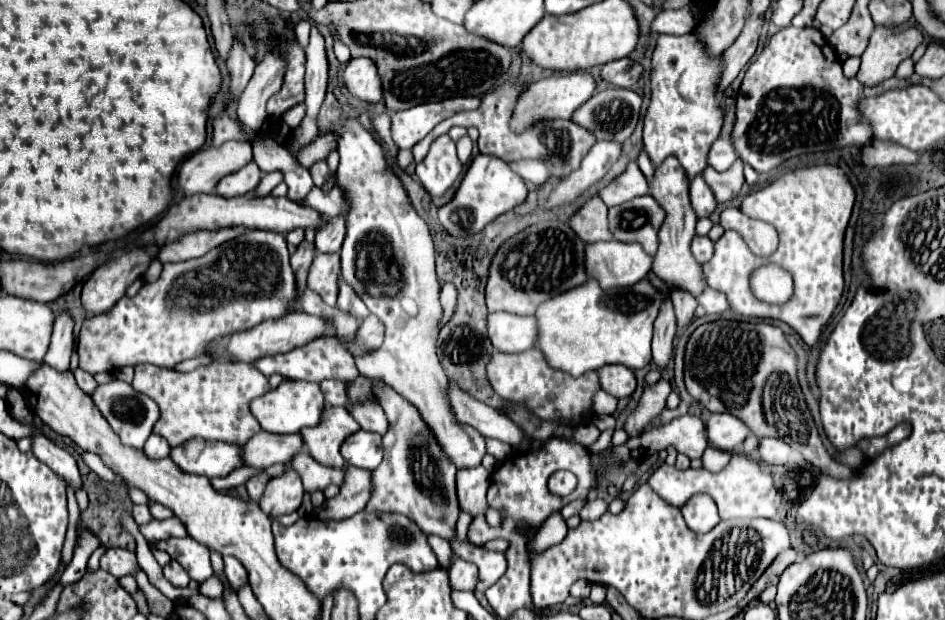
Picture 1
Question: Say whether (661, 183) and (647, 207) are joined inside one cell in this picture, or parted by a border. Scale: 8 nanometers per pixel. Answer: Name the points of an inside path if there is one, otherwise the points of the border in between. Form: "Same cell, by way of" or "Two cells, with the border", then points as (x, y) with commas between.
Two cells, with the border (649, 194), (652, 194), (656, 203), (665, 211), (665, 219), (662, 225), (660, 225), (659, 230), (658, 250), (653, 258)

